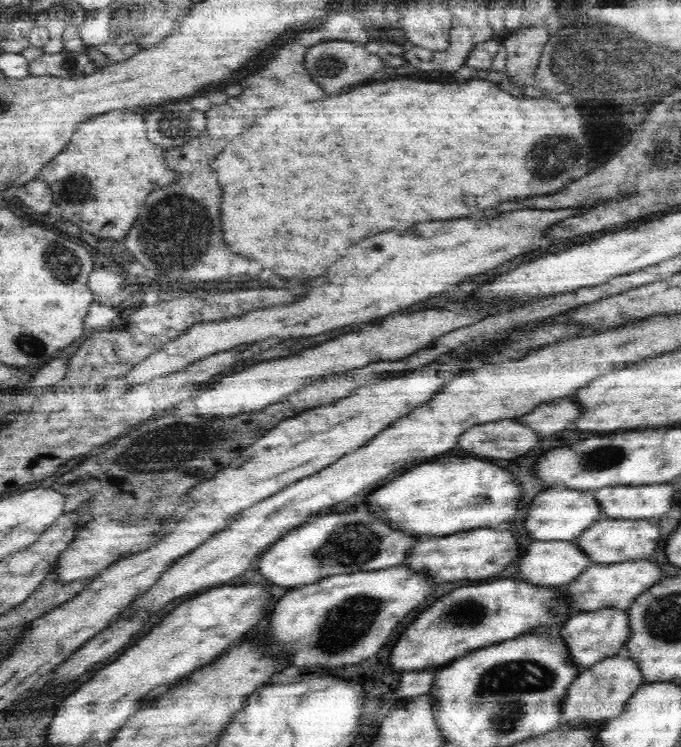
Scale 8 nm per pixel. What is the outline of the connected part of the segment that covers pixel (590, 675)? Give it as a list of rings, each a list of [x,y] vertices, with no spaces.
[[[626,653],[606,658],[592,666],[583,668],[581,674],[572,682],[562,700],[562,720],[568,724],[592,724],[612,720],[624,711],[627,700],[644,684],[638,663]]]

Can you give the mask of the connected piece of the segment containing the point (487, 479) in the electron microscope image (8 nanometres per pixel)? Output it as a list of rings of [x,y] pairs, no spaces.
[[[458,456],[448,458],[444,462],[438,460],[432,464],[407,468],[406,472],[402,472],[398,478],[392,479],[382,488],[374,488],[374,490],[376,492],[366,494],[364,500],[368,500],[368,504],[362,506],[370,506],[370,513],[384,516],[386,520],[392,522],[392,526],[418,538],[443,537],[472,528],[496,526],[506,520],[514,520],[518,514],[522,496],[520,482],[508,470],[494,466],[491,460],[486,458],[458,458]]]

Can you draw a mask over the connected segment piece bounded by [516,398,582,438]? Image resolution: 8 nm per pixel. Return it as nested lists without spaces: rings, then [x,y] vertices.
[[[555,398],[539,404],[530,414],[516,419],[526,428],[531,428],[539,436],[546,438],[550,434],[564,430],[580,414],[582,410],[572,402],[572,398]]]

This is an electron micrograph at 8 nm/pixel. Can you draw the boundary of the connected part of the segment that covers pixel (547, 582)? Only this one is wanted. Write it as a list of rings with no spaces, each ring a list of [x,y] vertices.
[[[544,541],[530,544],[530,548],[524,550],[526,554],[519,556],[517,564],[519,574],[516,578],[538,586],[556,587],[568,584],[576,580],[588,566],[594,564],[590,557],[576,545],[575,541]]]

